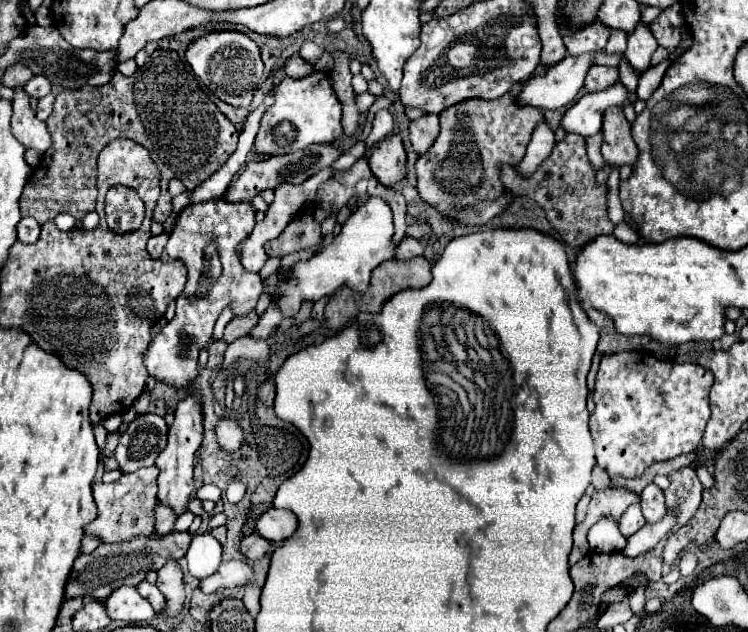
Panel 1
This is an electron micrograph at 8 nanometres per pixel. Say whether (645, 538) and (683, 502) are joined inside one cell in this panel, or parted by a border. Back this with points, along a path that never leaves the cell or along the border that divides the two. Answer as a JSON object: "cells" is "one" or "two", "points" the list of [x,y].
{"cells":"two","points":[[668,510],[671,510],[671,508],[677,510],[677,523],[672,528],[669,535]]}

